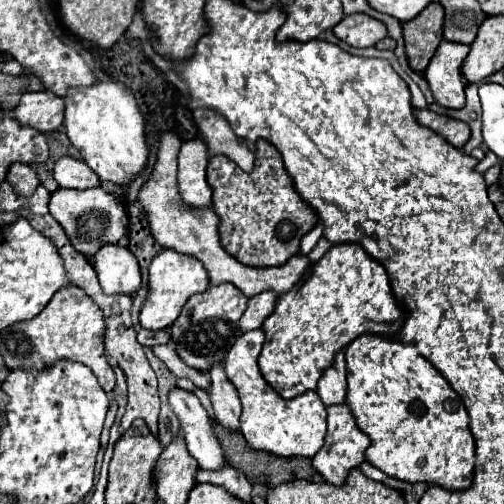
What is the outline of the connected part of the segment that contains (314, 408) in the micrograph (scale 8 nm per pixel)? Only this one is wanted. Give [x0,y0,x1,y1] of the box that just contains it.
[225,329,327,457]

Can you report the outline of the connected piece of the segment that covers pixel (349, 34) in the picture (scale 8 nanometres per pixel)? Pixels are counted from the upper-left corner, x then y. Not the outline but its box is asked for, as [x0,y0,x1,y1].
[333,13,387,47]

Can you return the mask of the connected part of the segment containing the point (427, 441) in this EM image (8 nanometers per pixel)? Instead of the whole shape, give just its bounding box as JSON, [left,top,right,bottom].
[345,335,475,491]

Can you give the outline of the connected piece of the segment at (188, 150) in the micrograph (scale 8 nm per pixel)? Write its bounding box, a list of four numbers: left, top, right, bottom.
[177,141,211,209]

